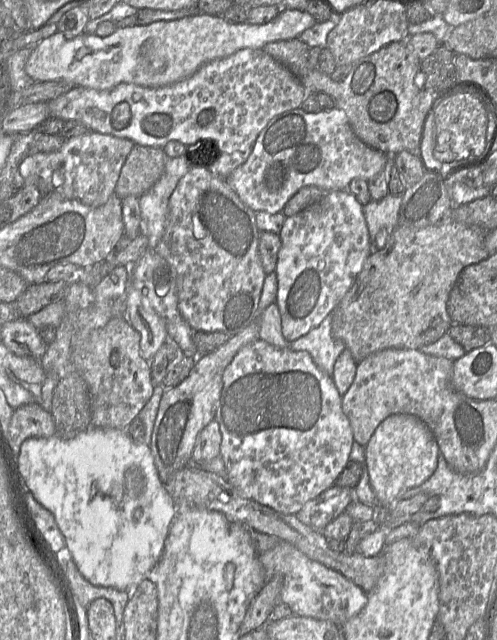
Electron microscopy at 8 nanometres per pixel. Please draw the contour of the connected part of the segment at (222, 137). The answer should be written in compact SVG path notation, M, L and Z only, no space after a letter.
M244 48L228 57L208 62L201 66L192 76L167 86L150 88L132 83L122 83L108 90L73 87L68 92L50 100L48 102L48 107L50 116L52 117L60 118L65 121L76 120L86 125L90 131L127 138L137 145L163 148L167 142L176 140L183 143L185 146L192 145L197 147L203 143L208 144L208 142L212 142L214 144L212 150L216 150L215 153L219 155L219 153L232 153L234 151L251 149L259 133L274 116L291 109L300 108L302 101L308 93L306 88L286 66L274 59L263 49Z

